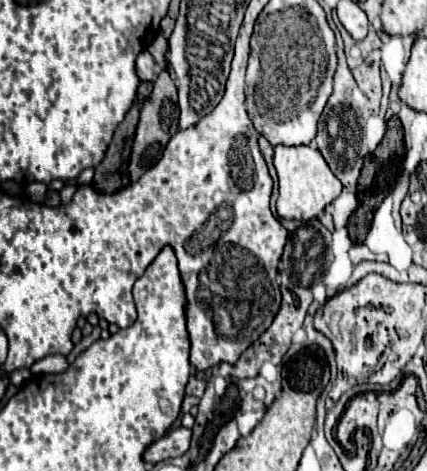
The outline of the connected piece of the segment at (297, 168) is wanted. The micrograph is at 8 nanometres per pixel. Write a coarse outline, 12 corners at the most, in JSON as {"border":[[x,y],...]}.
{"border":[[276,145],[282,219],[314,219],[342,191],[316,147]]}

